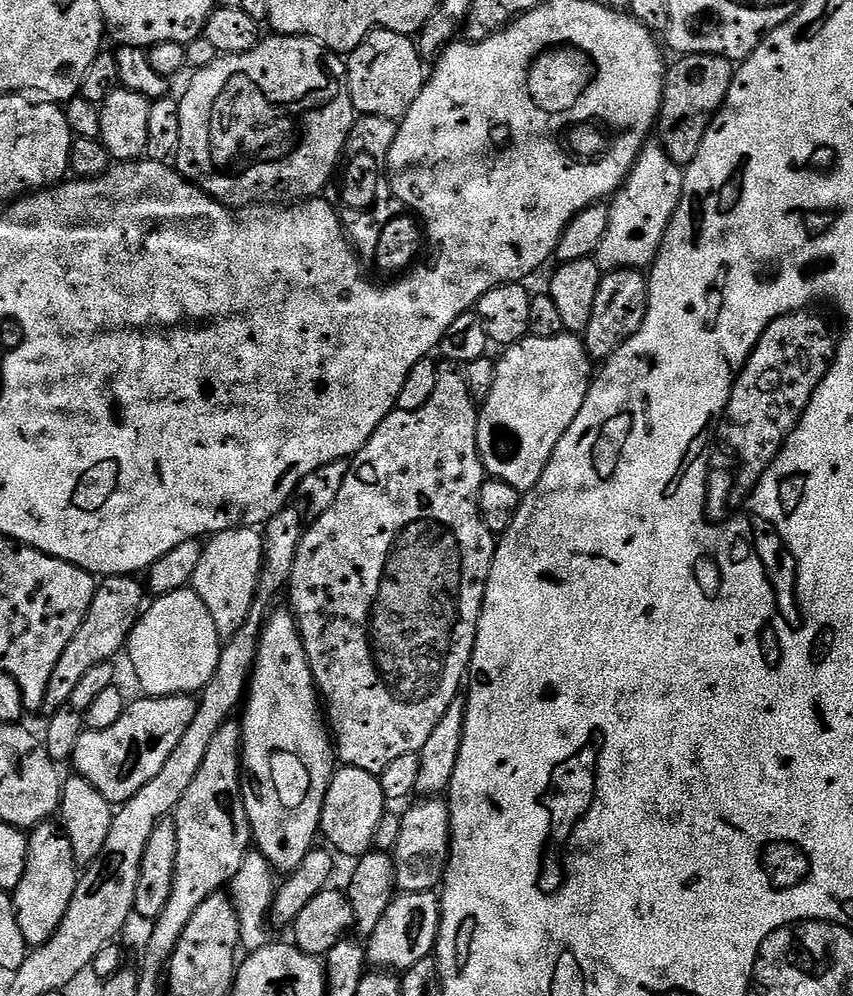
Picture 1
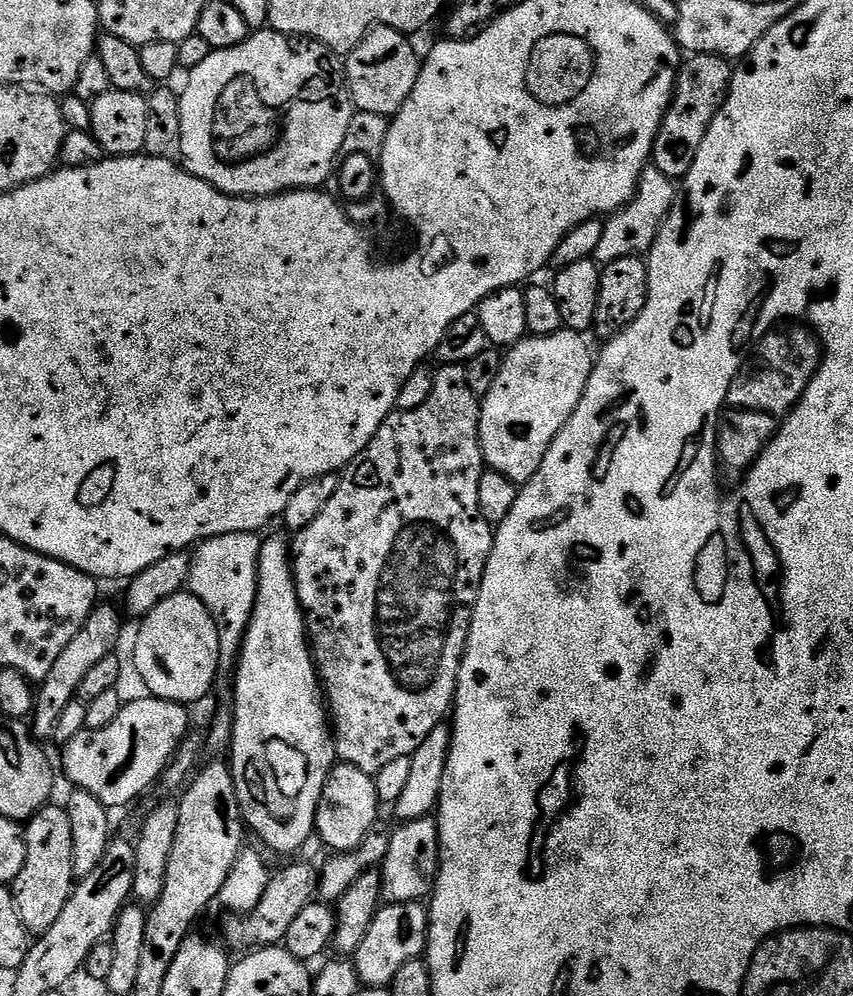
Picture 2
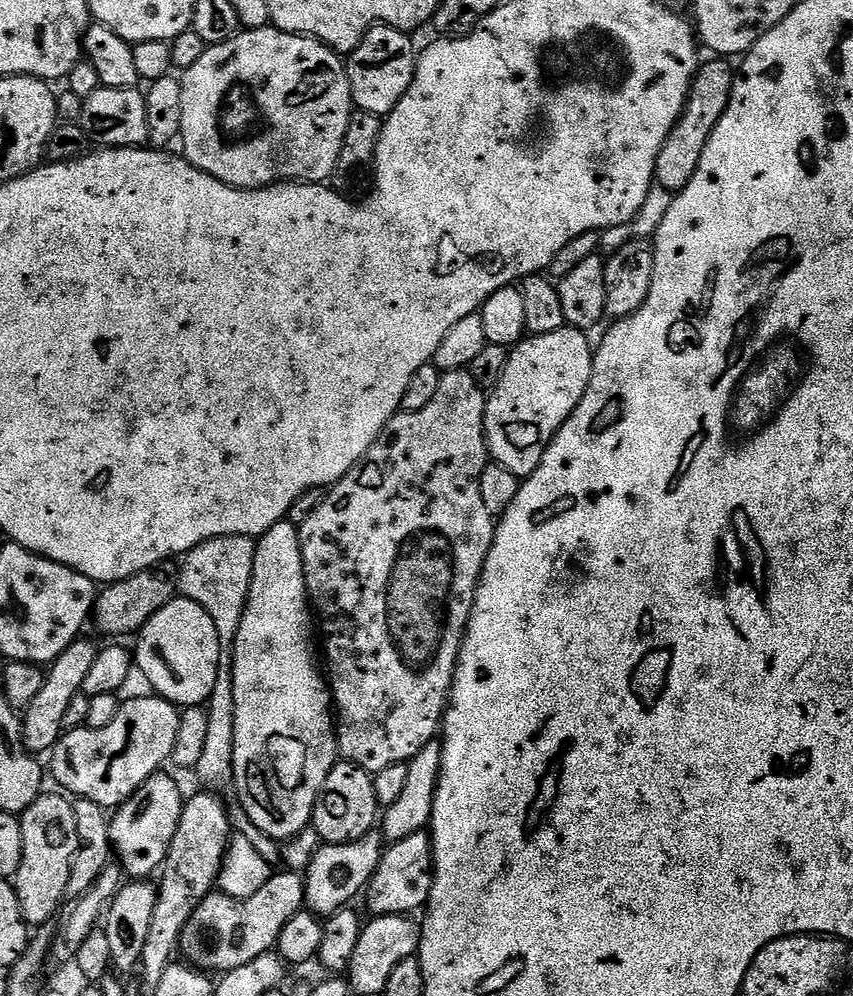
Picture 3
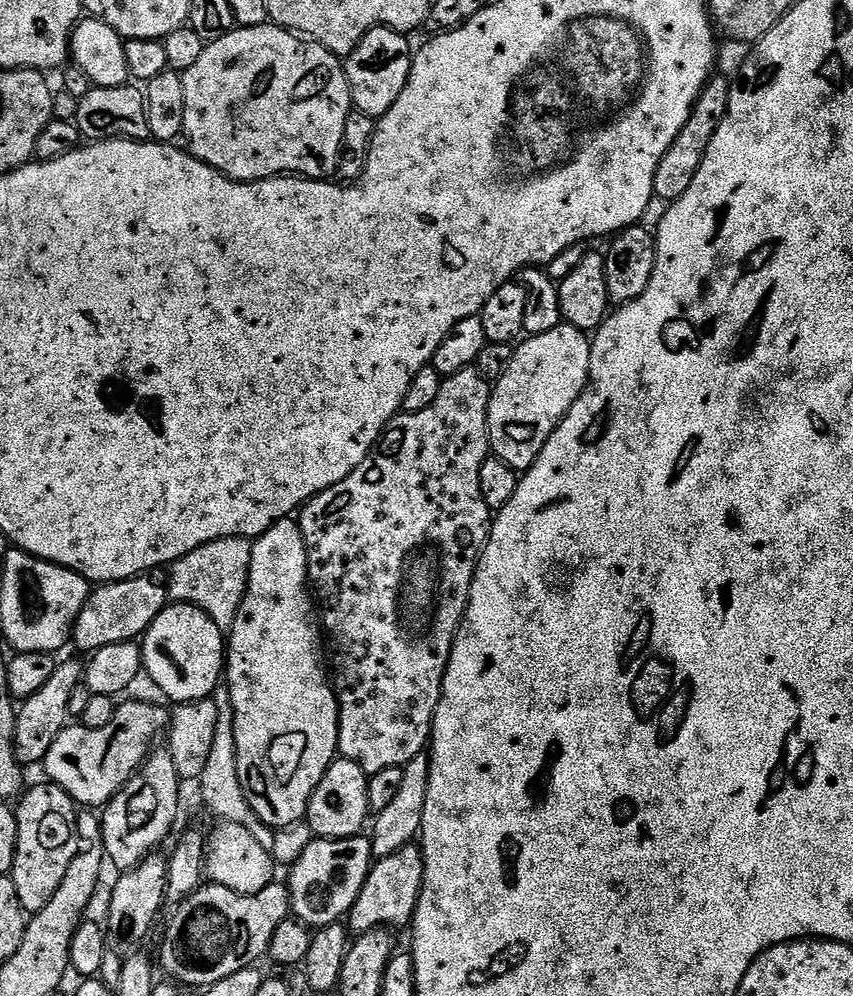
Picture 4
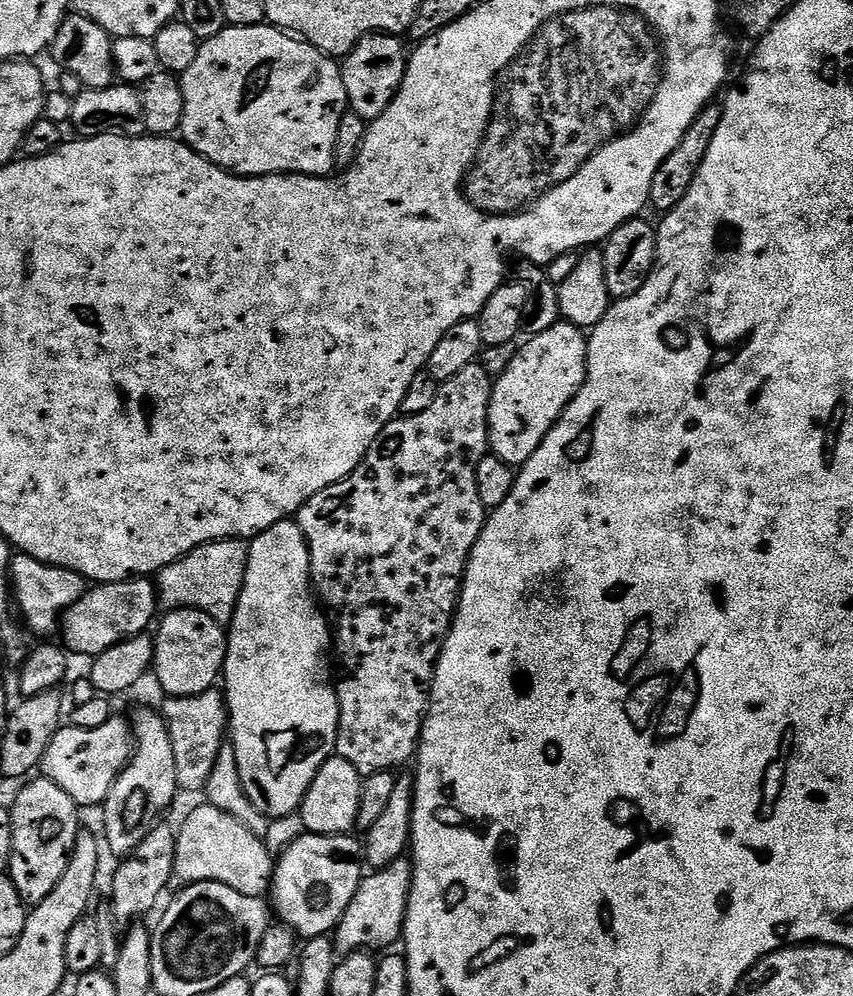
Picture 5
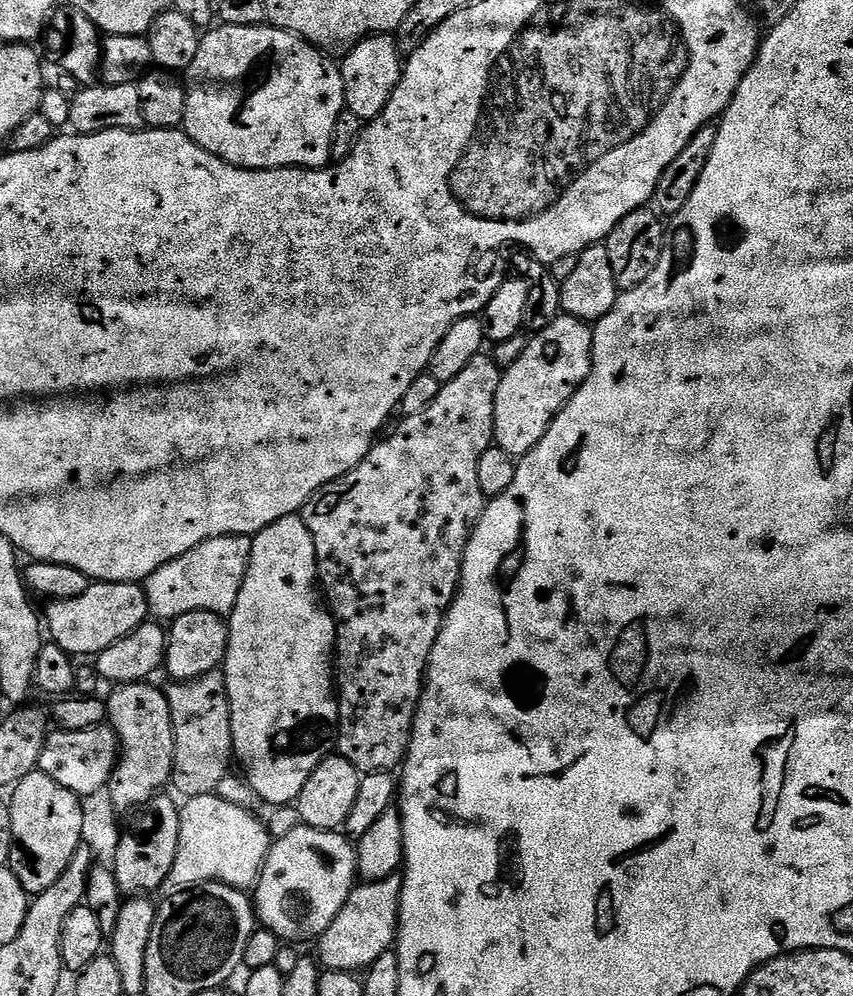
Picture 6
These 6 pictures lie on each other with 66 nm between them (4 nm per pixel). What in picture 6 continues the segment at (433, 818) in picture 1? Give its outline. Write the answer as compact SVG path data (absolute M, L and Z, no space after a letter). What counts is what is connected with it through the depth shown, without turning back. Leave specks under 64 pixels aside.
M403 875L371 880L353 888L346 906L330 922L330 926L318 937L318 960L329 972L354 972L366 970L375 960L382 958L395 945L400 923L400 895Z

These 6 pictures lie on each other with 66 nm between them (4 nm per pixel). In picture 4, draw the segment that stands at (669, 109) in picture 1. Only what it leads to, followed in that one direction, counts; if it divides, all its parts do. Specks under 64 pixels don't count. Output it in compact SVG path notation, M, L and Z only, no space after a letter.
M719 74L713 75L704 85L690 110L690 118L686 118L686 124L682 126L682 130L678 130L678 138L674 138L670 150L662 154L662 162L658 162L658 170L654 170L652 195L655 199L671 202L686 194L690 182L694 182L694 174L698 174L698 166L702 166L702 158L706 158L706 150L722 118L726 118L726 106L730 102L731 89L729 77L719 76Z

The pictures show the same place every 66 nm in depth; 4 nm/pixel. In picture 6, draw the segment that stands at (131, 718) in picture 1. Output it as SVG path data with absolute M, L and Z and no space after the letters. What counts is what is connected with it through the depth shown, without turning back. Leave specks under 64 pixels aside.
M111 726L87 728L77 732L52 730L42 746L39 771L54 778L58 786L66 786L66 790L83 798L107 789L108 780L112 777L119 759L120 739Z

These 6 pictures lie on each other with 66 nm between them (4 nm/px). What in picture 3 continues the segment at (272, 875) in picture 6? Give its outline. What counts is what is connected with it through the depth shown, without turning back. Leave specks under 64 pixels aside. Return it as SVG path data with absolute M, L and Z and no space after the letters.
M379 831L367 832L349 844L324 844L312 856L308 864L308 872L304 878L304 908L314 916L327 918L339 908L347 908L353 903L356 895L363 893L369 880L380 865L380 857L384 855L386 841Z

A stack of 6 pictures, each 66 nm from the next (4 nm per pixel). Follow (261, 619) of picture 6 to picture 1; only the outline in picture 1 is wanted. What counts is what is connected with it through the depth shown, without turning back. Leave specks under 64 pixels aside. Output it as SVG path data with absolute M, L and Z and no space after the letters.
M273 611L264 621L243 712L240 793L246 806L248 824L252 827L252 839L268 860L268 865L277 873L287 874L295 870L314 847L312 839L320 832L322 806L334 771L334 744L322 715L316 679L306 658L300 629L296 627L296 618L291 611Z

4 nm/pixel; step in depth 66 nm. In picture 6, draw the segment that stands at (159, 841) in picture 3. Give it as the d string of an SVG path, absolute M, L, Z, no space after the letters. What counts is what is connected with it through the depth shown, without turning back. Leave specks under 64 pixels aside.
M155 683L121 684L113 687L112 697L106 703L107 723L116 731L120 739L120 759L116 769L108 780L107 793L112 796L113 806L117 813L124 814L131 808L143 809L156 796L169 787L172 779L172 768L176 765L176 747L174 746L174 726L170 718L170 702L163 691L155 688Z

